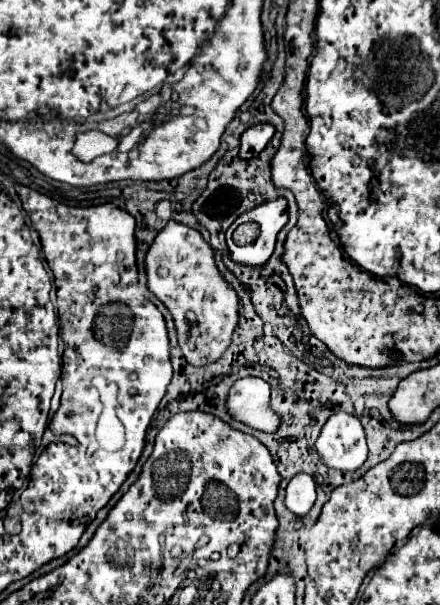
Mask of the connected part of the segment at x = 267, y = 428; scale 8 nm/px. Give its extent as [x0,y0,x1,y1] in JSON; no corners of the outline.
[226,378,280,432]

